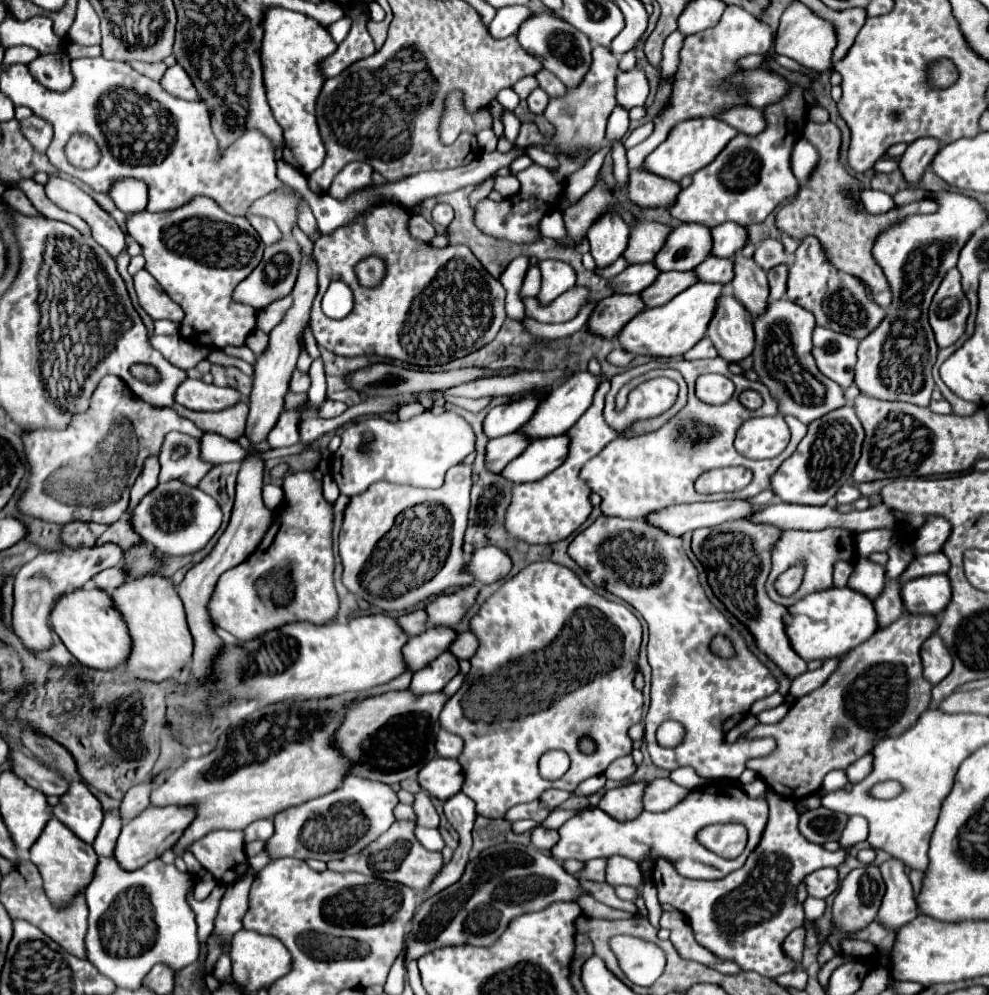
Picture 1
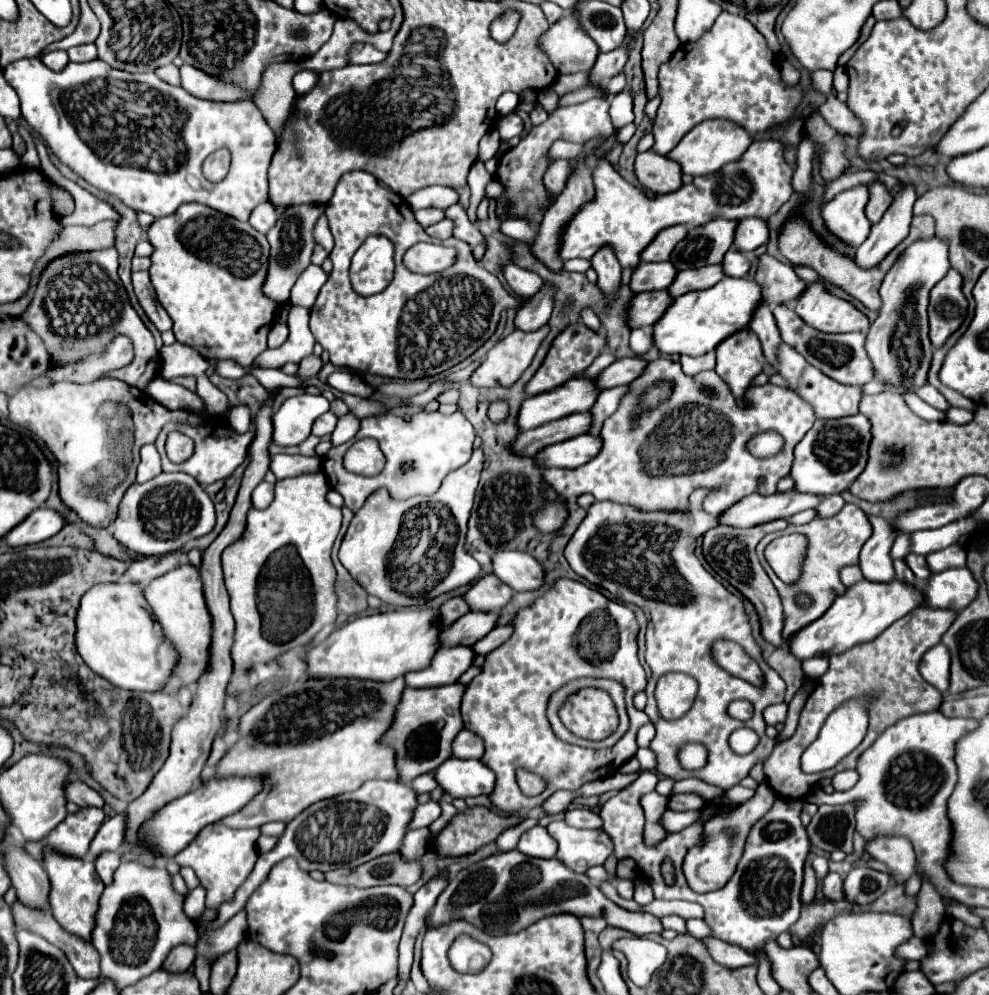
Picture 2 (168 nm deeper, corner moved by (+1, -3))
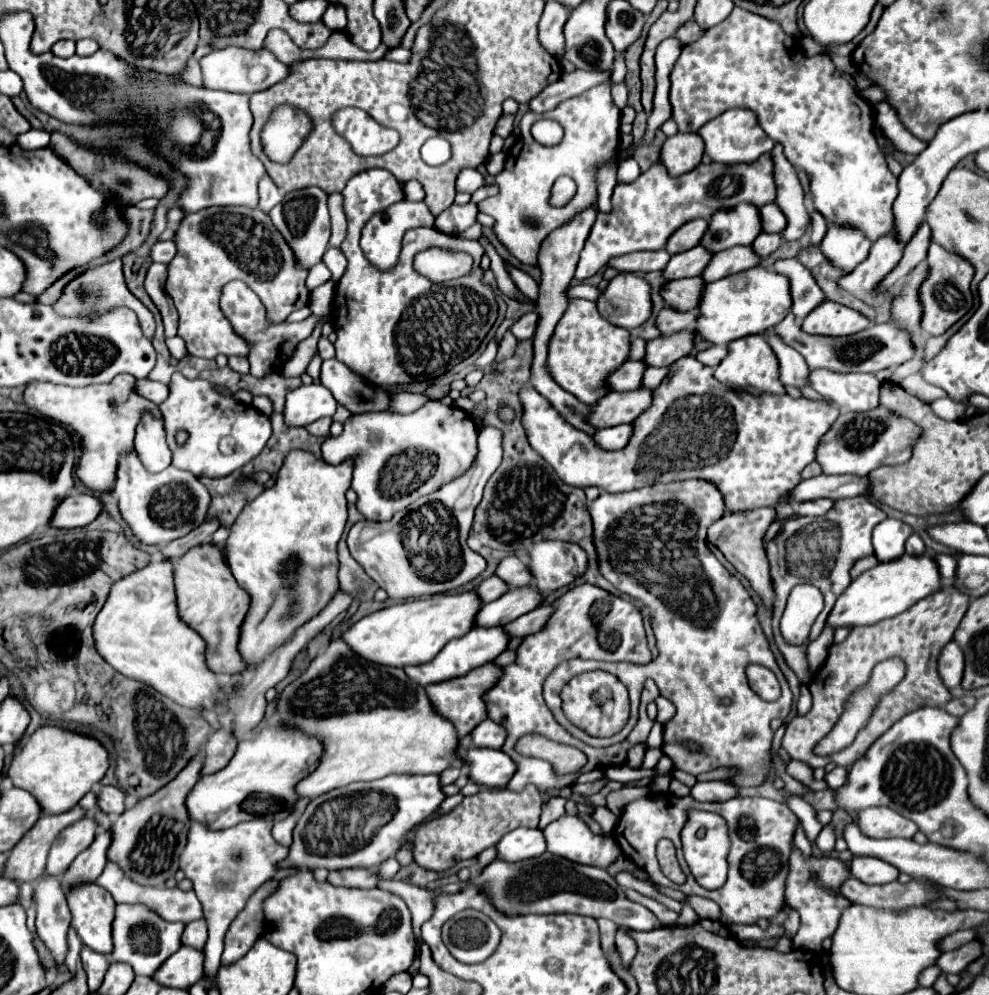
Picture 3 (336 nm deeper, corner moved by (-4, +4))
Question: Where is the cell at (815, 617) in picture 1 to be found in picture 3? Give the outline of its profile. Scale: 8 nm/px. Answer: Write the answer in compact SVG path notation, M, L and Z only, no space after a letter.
M908 555L886 563L878 563L876 567L864 571L858 579L852 581L852 585L842 593L842 597L836 601L828 625L830 627L856 627L856 625L872 625L876 621L894 617L920 599L936 593L940 589L940 571L930 555Z

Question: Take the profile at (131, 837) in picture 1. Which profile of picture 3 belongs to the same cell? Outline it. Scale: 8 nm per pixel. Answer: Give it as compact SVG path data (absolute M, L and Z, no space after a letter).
M278 723L270 725L258 737L250 741L240 741L234 757L224 769L202 777L194 785L192 793L186 799L188 813L192 819L208 825L208 829L214 829L214 831L228 829L232 825L238 825L242 821L252 821L252 819L268 819L272 823L282 821L292 813L296 801L300 799L296 793L296 785L318 767L322 755L324 755L324 743L318 735L310 735L288 725L278 725Z

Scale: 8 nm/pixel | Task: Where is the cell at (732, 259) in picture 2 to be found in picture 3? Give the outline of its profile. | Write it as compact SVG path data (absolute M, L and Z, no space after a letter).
M760 233L760 237L756 237L754 241L754 249L756 253L760 253L760 257L768 257L780 247L780 243L782 243L782 233Z

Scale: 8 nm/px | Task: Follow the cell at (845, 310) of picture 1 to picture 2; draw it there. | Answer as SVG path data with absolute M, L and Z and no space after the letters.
M811 282L795 300L793 310L821 332L867 332L869 318L849 300L831 294L823 282Z

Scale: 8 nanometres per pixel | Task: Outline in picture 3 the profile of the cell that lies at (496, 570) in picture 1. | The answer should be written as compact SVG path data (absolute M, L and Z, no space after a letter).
M540 541L530 547L530 571L536 587L544 593L556 591L582 577L588 569L586 551L568 541Z

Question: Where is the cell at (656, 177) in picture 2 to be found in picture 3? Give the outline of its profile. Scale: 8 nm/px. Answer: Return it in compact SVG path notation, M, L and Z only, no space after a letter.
M676 133L674 137L668 137L660 159L668 167L670 175L682 175L686 171L692 171L704 155L704 141L698 133Z

